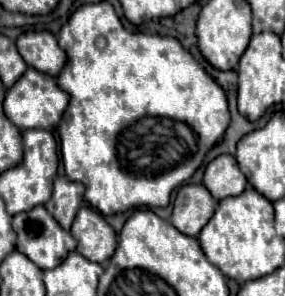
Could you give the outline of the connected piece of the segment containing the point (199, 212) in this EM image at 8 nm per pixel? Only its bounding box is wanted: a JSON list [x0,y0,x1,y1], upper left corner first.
[171,184,215,236]

